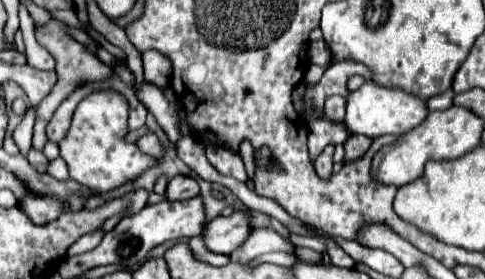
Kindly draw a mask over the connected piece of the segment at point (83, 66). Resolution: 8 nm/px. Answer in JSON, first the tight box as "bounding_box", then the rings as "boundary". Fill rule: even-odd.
{"bounding_box":[32,19,112,151],"boundary":[[[50,19],[46,25],[40,25],[36,27],[36,41],[56,59],[56,73],[58,73],[58,83],[54,85],[54,89],[48,93],[48,97],[44,97],[44,101],[40,103],[40,107],[36,109],[36,125],[34,125],[34,139],[32,139],[32,147],[36,151],[42,151],[48,137],[46,137],[46,125],[48,125],[48,119],[52,119],[54,115],[54,109],[72,93],[76,91],[82,83],[102,83],[106,79],[112,77],[112,69],[108,65],[104,65],[94,53],[88,51],[86,45],[82,45],[80,41],[76,41],[70,31],[68,31],[68,25],[62,23],[62,21],[56,21],[56,19]]]}

